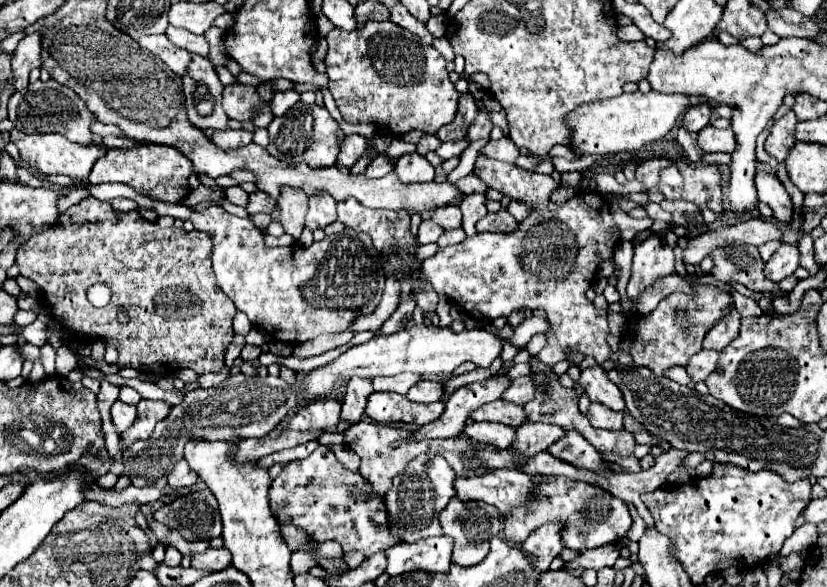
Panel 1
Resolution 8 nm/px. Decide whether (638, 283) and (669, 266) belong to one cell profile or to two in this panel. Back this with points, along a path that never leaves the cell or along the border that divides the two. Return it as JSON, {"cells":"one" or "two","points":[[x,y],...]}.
{"cells":"one","points":[[637,275]]}

